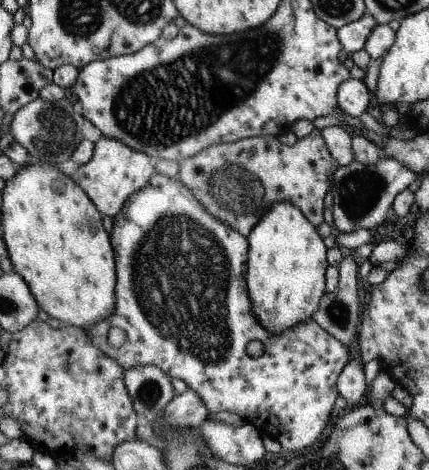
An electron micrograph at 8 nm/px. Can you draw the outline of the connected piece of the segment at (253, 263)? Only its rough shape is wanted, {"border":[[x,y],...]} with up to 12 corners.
{"border":[[296,203],[274,204],[247,237],[260,324],[313,317],[326,248]]}

